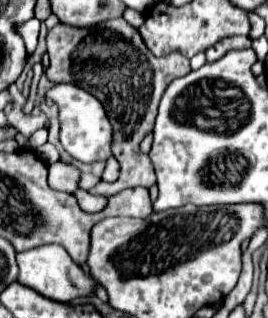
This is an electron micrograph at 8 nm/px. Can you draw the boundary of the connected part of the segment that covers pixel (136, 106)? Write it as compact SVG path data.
M111 18L89 28L57 24L47 32L47 50L51 58L47 76L55 84L69 82L89 90L97 100L101 100L109 120L113 122L113 156L121 164L121 176L113 184L105 184L101 180L89 192L97 196L111 196L133 186L151 188L155 184L153 164L149 156L139 150L139 144L155 126L157 106L169 82L191 72L189 58L177 52L171 52L163 58L153 56L145 48L139 30L127 24L123 18Z

